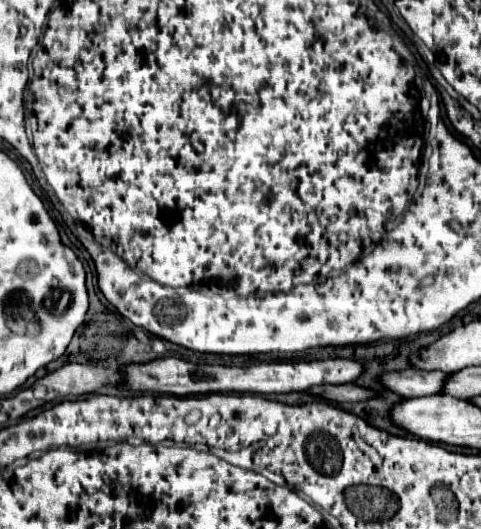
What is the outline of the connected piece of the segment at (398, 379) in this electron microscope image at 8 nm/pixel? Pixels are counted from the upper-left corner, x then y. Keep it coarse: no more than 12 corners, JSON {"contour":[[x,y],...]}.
{"contour":[[390,371],[382,385],[402,397],[440,395],[446,373]]}

